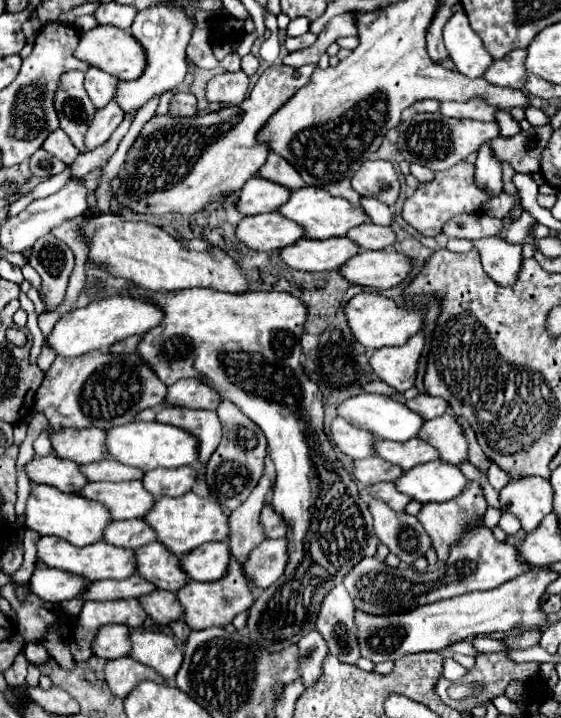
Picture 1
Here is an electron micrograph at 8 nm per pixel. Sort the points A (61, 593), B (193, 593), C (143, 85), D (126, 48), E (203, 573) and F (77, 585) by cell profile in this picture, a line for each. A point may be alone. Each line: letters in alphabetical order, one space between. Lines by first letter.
A F
B
C
D
E

